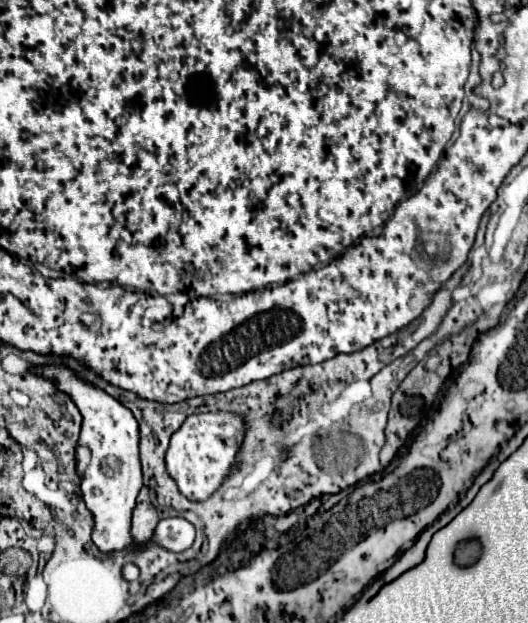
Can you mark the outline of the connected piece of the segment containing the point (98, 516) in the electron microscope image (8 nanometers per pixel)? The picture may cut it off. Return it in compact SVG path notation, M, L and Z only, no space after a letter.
M65 364L31 366L29 372L45 380L53 380L55 386L67 396L71 396L71 400L81 410L83 426L81 426L79 444L87 444L93 454L91 464L87 466L81 480L81 492L87 508L95 516L95 528L93 528L95 546L105 554L113 554L119 550L133 552L135 544L130 534L132 511L136 506L137 494L143 486L141 462L139 462L139 424L133 412L125 408L119 400L103 392L101 388L79 378Z

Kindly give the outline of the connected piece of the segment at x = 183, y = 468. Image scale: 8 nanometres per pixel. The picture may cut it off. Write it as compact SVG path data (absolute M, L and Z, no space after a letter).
M207 412L187 416L183 426L171 436L167 450L167 470L179 490L189 500L209 498L229 474L229 466L243 442L243 420L231 412Z

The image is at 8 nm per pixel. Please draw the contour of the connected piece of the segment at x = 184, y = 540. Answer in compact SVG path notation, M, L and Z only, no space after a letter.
M171 517L157 524L153 542L171 552L187 550L195 540L195 526L185 518Z

